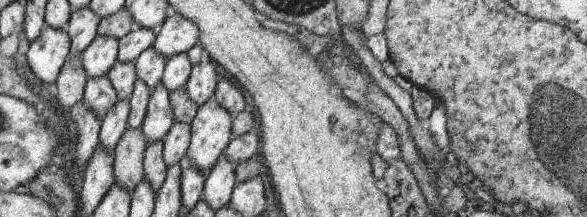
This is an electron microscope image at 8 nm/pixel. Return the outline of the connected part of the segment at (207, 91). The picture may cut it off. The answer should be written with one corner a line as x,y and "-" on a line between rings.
209,58
192,66
186,85
187,95
199,108
214,97
217,85
217,72

